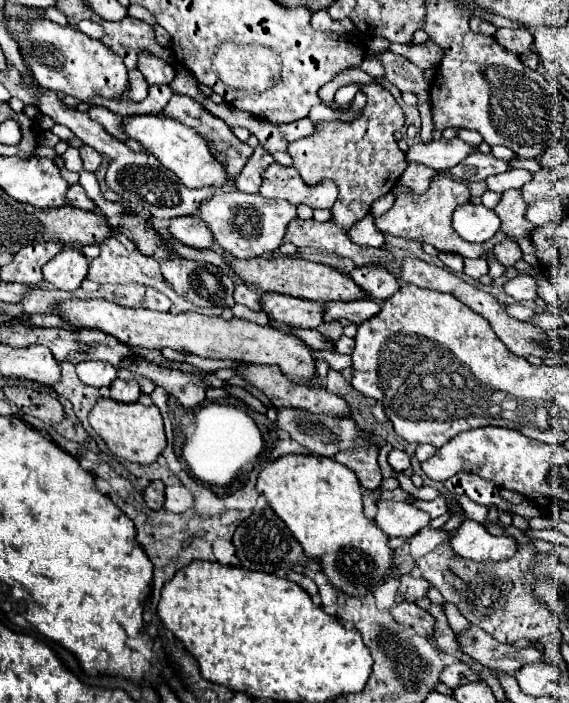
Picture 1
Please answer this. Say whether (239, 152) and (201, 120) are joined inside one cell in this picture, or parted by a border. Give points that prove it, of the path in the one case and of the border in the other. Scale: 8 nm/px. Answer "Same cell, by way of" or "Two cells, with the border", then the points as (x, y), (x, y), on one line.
Same cell, by way of (221, 132)

